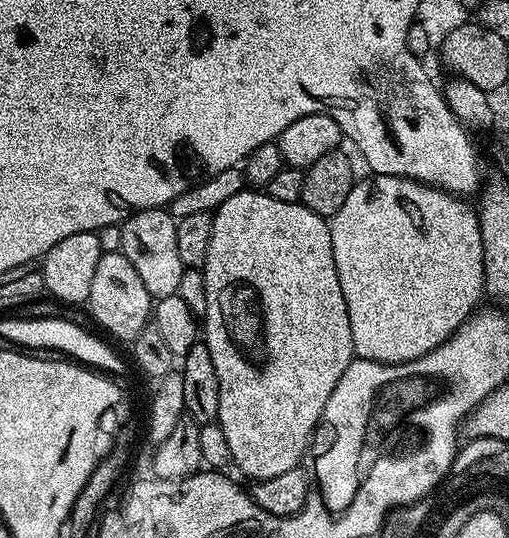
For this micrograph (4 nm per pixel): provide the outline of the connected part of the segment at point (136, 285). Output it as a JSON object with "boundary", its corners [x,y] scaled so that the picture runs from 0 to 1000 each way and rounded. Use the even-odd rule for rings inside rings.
{"boundary":[[[234,468],[200,470],[194,493],[187,496],[187,515],[179,520],[171,563],[181,597],[191,606],[198,604],[208,613],[208,623],[224,621],[230,628],[259,632],[271,617],[295,604],[303,567],[303,556],[295,554],[289,535],[281,535],[281,520],[273,520],[273,506],[265,506],[257,483],[250,483],[250,476]]]}

